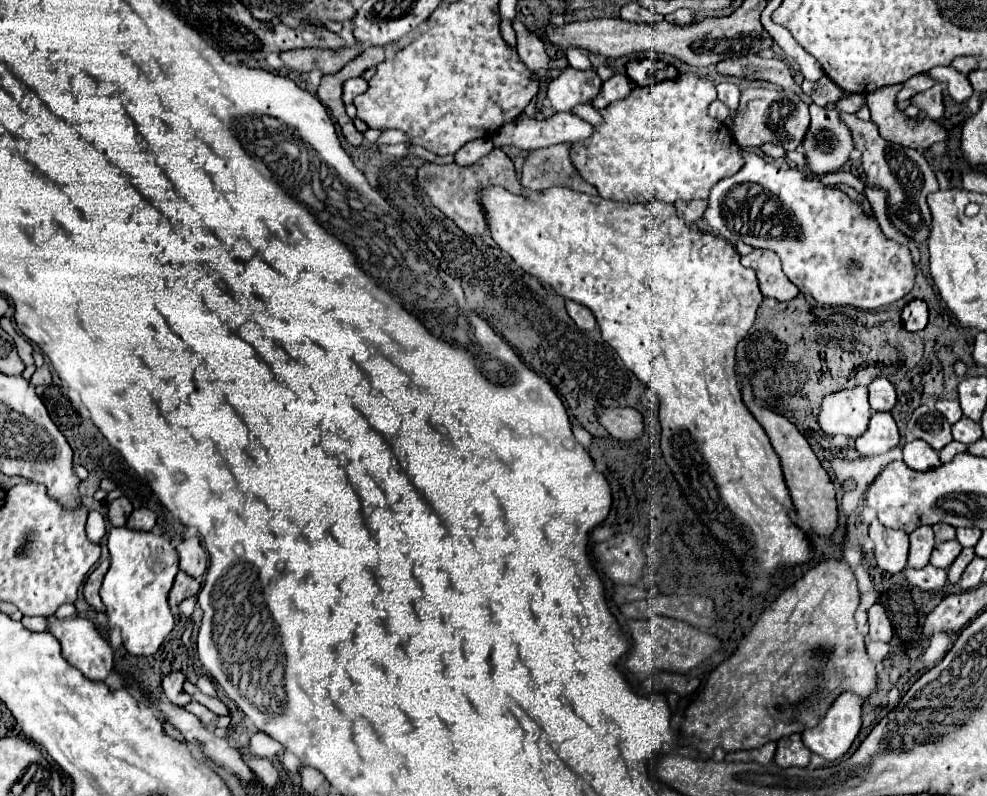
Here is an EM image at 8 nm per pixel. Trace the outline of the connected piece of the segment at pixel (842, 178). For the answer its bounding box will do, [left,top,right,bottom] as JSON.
[821,170,865,194]

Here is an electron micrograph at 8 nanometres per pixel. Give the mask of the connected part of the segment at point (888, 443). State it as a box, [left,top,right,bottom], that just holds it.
[857,412,899,456]

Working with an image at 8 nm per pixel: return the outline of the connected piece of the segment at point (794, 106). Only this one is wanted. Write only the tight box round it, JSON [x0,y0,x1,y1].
[735,88,809,150]

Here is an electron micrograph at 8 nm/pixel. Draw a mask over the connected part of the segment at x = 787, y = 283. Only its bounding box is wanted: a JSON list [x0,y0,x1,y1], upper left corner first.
[741,248,799,300]

